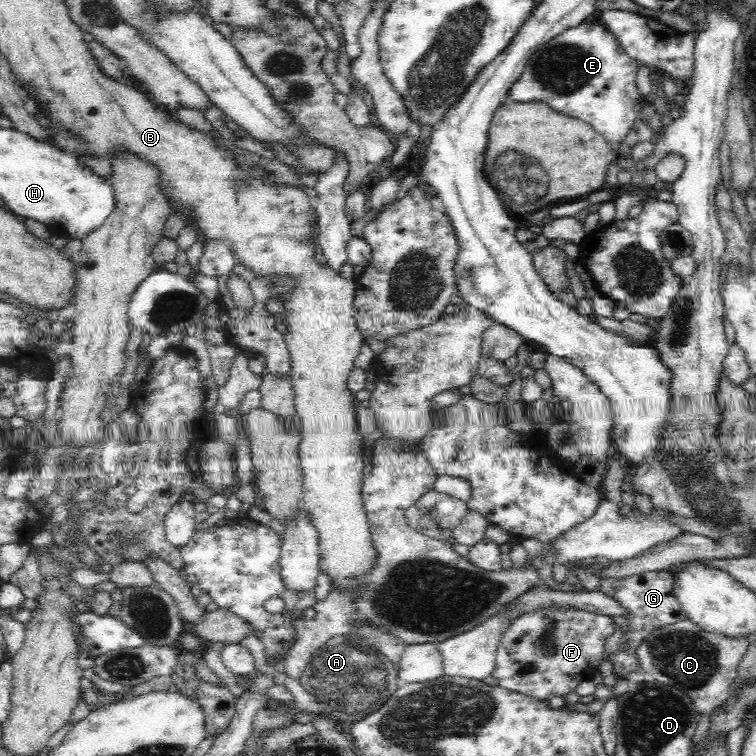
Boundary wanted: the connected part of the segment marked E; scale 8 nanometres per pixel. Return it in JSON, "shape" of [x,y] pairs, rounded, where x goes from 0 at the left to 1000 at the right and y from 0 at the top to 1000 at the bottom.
{"shape":[[[772,28],[759,37],[751,37],[751,41],[743,42],[724,57],[717,57],[701,74],[688,103],[676,111],[669,131],[693,138],[713,135],[733,143],[746,153],[765,156],[779,167],[786,167],[810,196],[816,197],[817,189],[828,183],[839,161],[848,157],[851,127],[844,123],[841,110],[847,87],[845,82],[828,73],[819,61],[815,48],[811,48],[798,32],[780,32]]]}

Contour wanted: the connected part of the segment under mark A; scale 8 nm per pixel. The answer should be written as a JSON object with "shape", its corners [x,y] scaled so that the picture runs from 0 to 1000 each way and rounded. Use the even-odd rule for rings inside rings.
{"shape":[[[463,836],[459,841],[435,844],[418,860],[397,902],[410,918],[418,921],[421,942],[450,955],[467,956],[503,937],[525,914],[526,885],[526,878],[511,877],[500,857],[480,857]]]}

